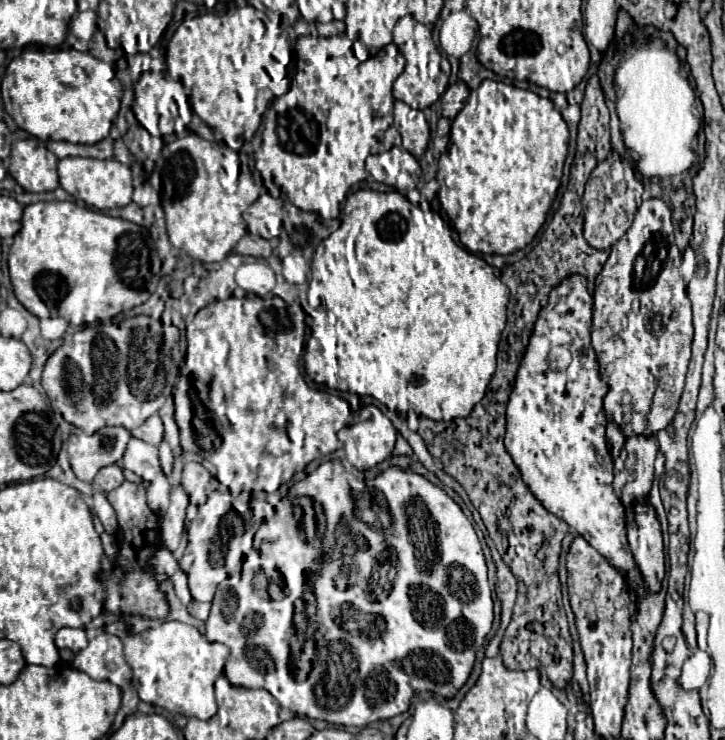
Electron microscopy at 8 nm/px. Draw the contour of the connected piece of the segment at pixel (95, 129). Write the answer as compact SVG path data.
M26 48L18 58L10 62L2 80L2 102L4 110L14 118L18 128L28 134L46 140L62 140L72 144L96 144L110 134L112 122L120 110L122 84L114 76L110 64L94 58L88 52L78 52L74 48L62 50L34 50Z

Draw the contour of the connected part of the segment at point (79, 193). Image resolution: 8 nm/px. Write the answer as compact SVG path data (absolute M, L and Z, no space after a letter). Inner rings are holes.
M64 158L58 162L60 186L96 210L112 210L132 202L132 172L118 160L94 160L94 158Z

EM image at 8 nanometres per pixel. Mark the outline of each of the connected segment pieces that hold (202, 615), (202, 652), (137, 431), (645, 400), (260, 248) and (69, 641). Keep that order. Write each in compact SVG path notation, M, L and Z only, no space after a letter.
M192 600L192 602L188 604L188 612L190 612L194 618L206 620L206 616L210 614L210 604L204 604L204 602L196 602L196 600Z
M123 618L122 622L118 619L105 625L104 631L123 641L126 662L132 666L134 678L138 678L140 700L186 718L194 716L208 720L217 713L214 682L222 674L230 656L230 650L224 644L208 642L194 626L182 622L164 622L142 634L130 634Z
M158 414L150 416L140 428L134 428L134 430L132 430L132 436L134 436L134 438L140 438L140 440L144 440L144 442L148 442L148 444L158 446L160 440L164 438L164 428L162 428L160 416L158 416Z
M648 198L638 208L630 230L612 246L610 258L596 278L592 346L598 354L600 376L608 384L608 394L604 398L606 416L620 424L626 438L632 434L654 434L656 430L666 428L672 422L682 396L694 329L680 264L670 208L660 198Z
M248 233L234 248L236 254L250 254L250 256L262 256L262 258L268 258L272 254L272 248L270 248L270 242L260 238L260 236L252 236Z
M62 628L56 634L56 646L68 648L74 654L80 652L82 648L86 648L86 644L88 644L88 638L86 638L86 632L82 628Z

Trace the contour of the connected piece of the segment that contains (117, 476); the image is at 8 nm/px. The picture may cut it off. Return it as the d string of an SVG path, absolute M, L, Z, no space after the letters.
M118 464L102 468L98 472L98 476L94 478L94 486L100 488L102 492L110 492L110 490L118 488L122 482L124 482L124 476L122 476L122 468Z

